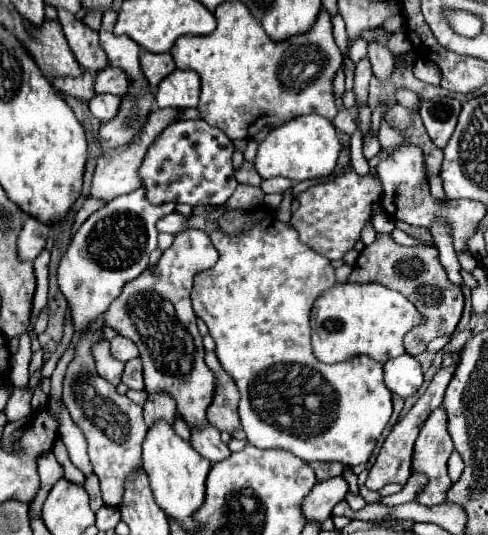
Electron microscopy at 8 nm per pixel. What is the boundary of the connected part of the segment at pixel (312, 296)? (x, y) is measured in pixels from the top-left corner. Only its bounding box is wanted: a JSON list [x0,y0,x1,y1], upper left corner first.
[157,212,391,466]

